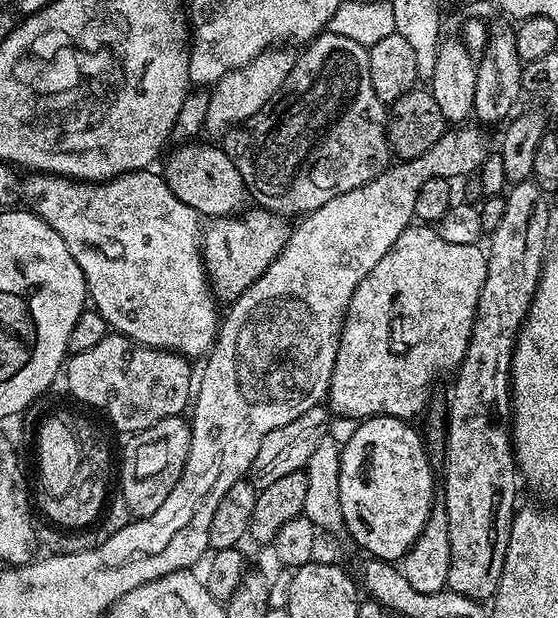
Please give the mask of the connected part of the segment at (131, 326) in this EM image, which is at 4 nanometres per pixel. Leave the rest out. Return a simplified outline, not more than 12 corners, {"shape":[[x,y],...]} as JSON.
{"shape":[[32,172],[116,334],[188,359],[221,313],[200,214],[158,172]]}

